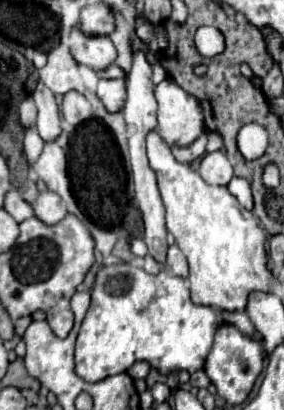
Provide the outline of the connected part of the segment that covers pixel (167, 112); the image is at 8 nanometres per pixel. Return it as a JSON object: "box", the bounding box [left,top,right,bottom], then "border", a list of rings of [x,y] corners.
{"box":[154,78,204,146],"border":[[[166,78],[154,88],[158,100],[158,134],[170,146],[188,146],[204,132],[200,102]]]}

